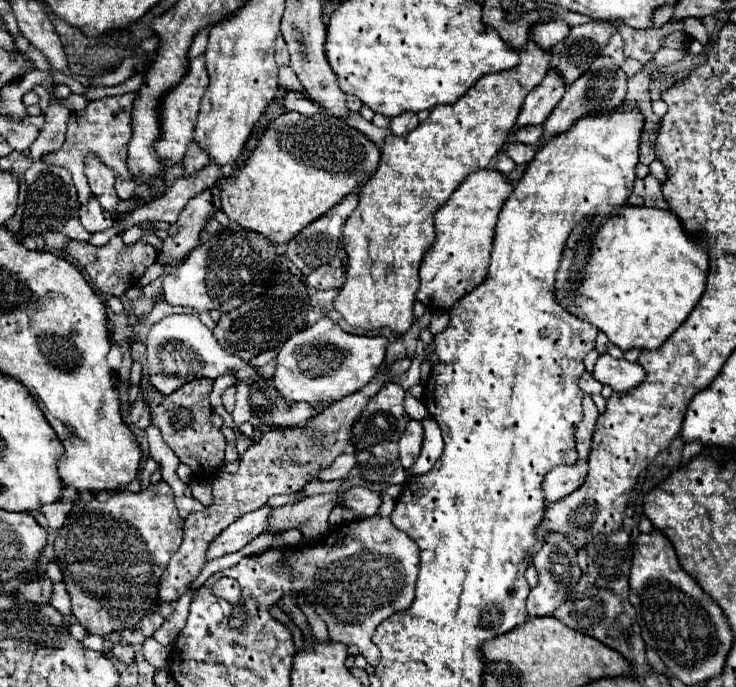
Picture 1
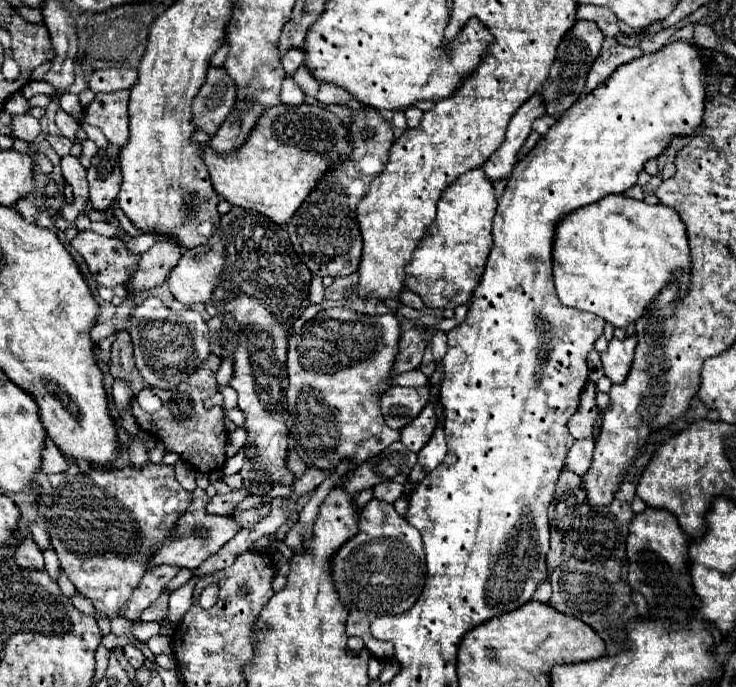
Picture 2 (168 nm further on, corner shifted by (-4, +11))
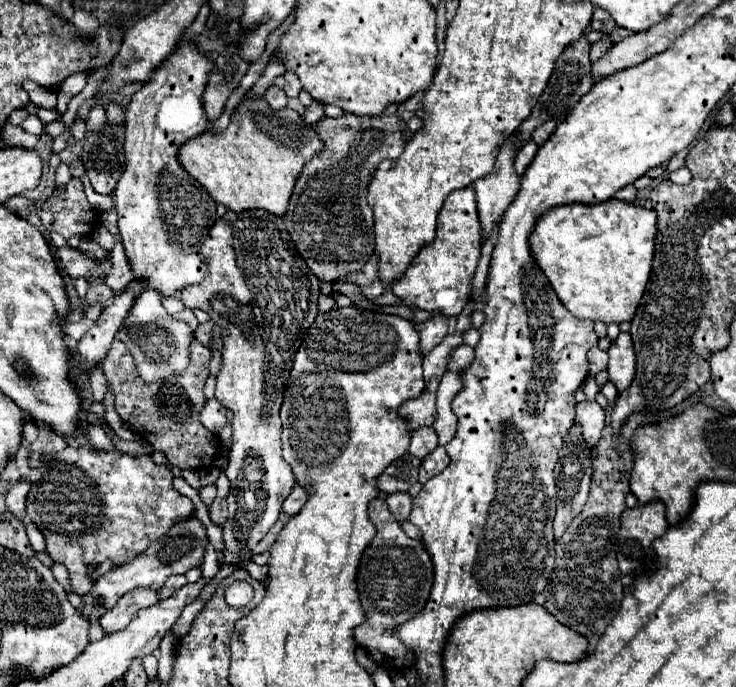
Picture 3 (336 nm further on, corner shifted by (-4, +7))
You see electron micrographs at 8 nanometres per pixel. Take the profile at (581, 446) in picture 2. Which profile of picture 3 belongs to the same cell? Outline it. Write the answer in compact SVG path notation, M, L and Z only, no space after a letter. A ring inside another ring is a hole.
M596 402L576 404L576 422L582 424L584 440L592 448L600 440L600 432L606 426L606 410Z

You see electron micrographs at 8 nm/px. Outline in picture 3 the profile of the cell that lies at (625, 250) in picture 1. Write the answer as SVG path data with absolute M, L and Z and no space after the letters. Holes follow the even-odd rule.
M610 198L600 204L566 204L556 206L538 218L538 224L534 224L534 230L530 234L530 250L532 258L542 268L560 302L574 316L594 322L600 320L604 324L620 324L632 320L648 284L648 274L654 258L654 232L654 210L646 210L630 202Z

